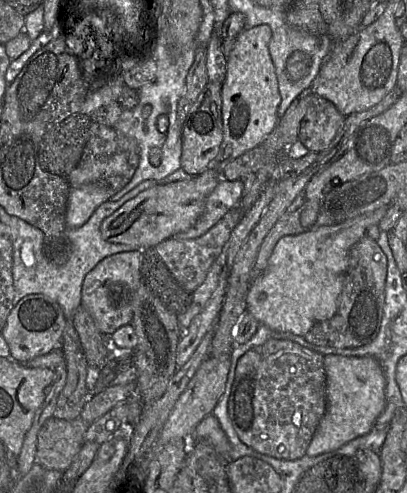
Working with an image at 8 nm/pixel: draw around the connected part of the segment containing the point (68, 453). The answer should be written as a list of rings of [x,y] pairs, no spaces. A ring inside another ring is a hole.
[[[51,417],[37,434],[35,463],[49,470],[64,472],[85,443],[84,436],[88,424],[80,418],[63,420]]]

